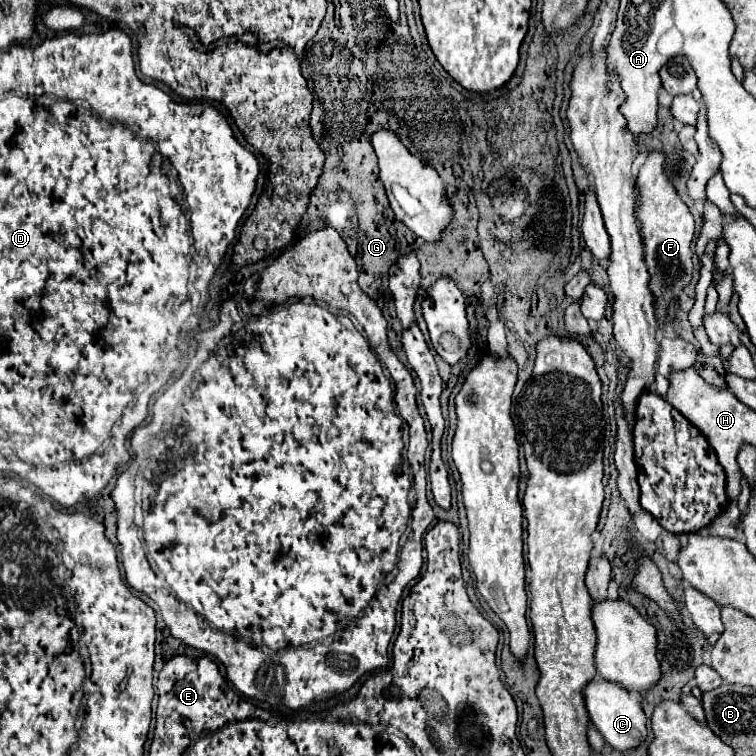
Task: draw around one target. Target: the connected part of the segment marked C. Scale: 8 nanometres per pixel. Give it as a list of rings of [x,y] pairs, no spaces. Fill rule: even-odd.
[[[595,677],[585,687],[585,705],[589,711],[591,723],[599,729],[599,733],[605,737],[605,741],[617,749],[617,751],[629,751],[639,747],[647,739],[647,727],[645,727],[645,713],[641,709],[641,703],[637,697],[633,697],[623,687],[617,687],[617,683],[609,683],[601,677]]]

